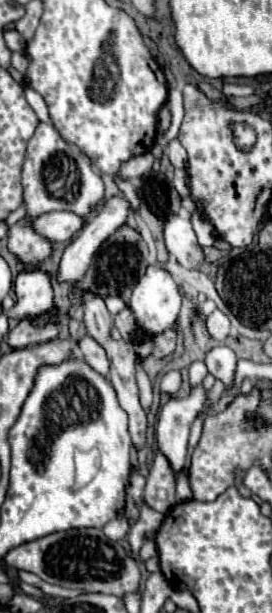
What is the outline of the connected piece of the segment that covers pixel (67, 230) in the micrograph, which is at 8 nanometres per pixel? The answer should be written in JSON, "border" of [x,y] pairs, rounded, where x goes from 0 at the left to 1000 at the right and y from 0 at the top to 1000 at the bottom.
{"border":[[[165,346],[107,362],[136,382],[180,388],[188,395],[261,392],[305,372],[305,365],[305,356],[268,346]]]}

